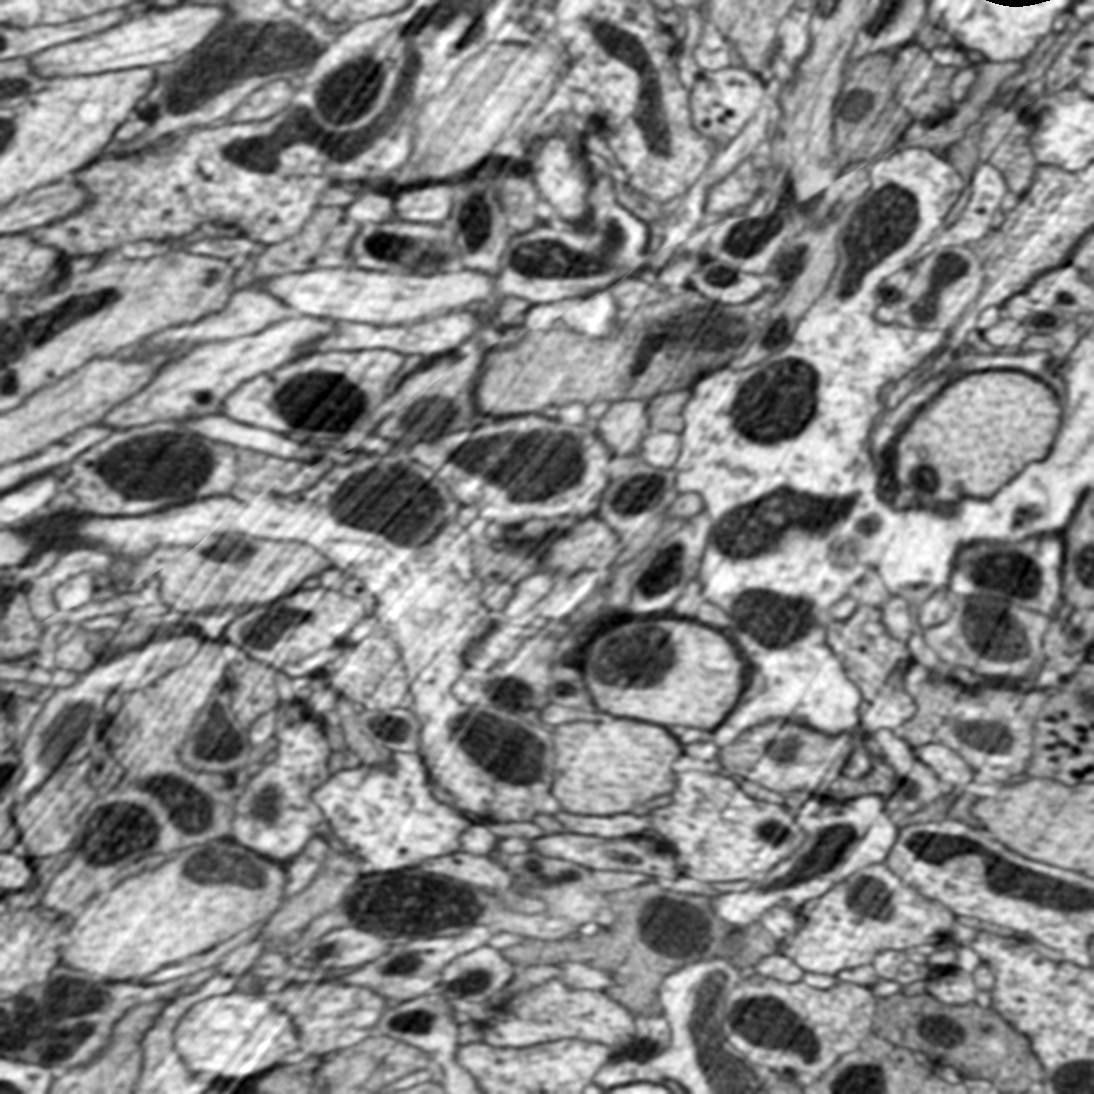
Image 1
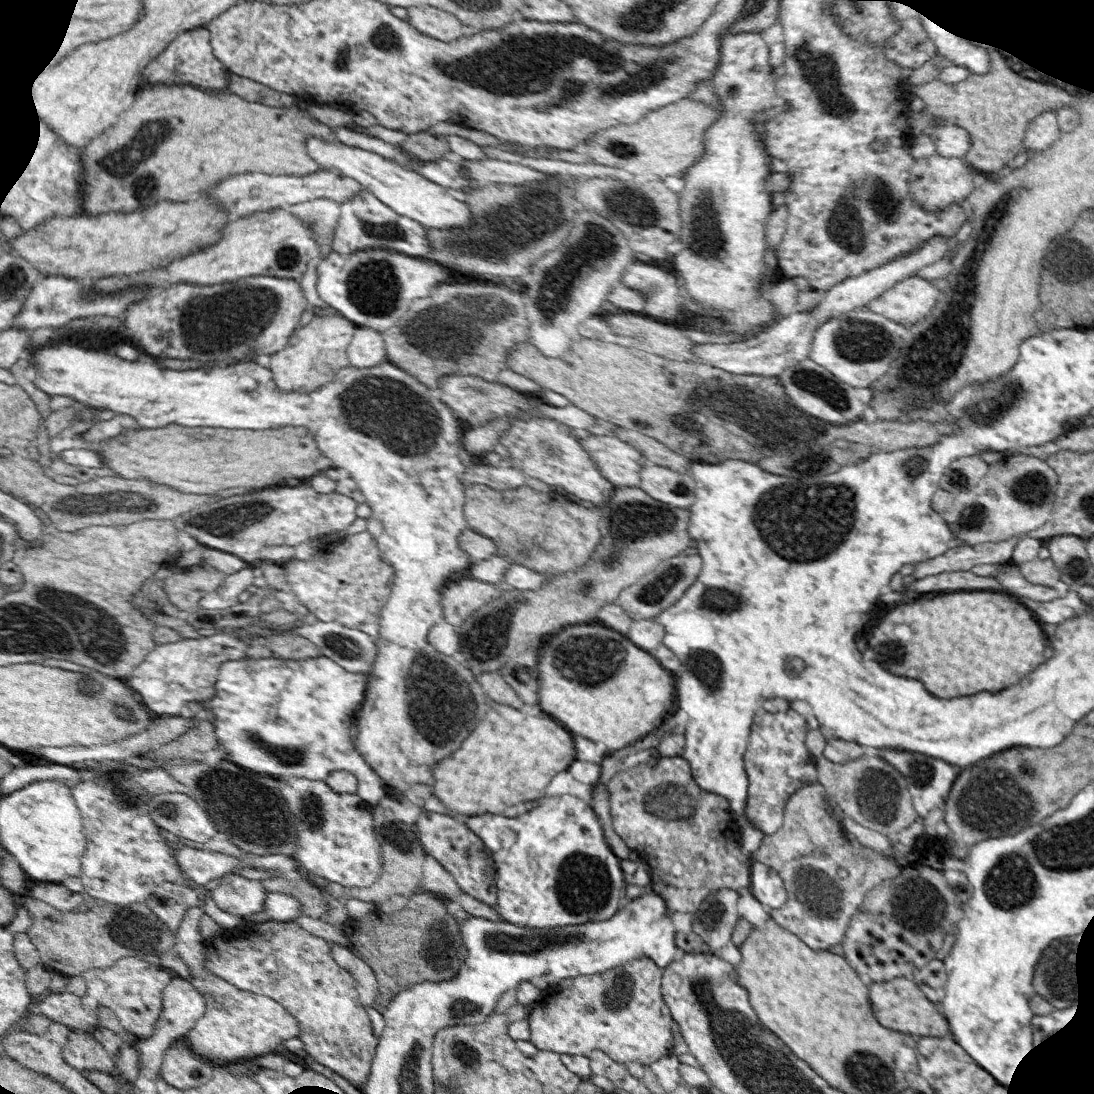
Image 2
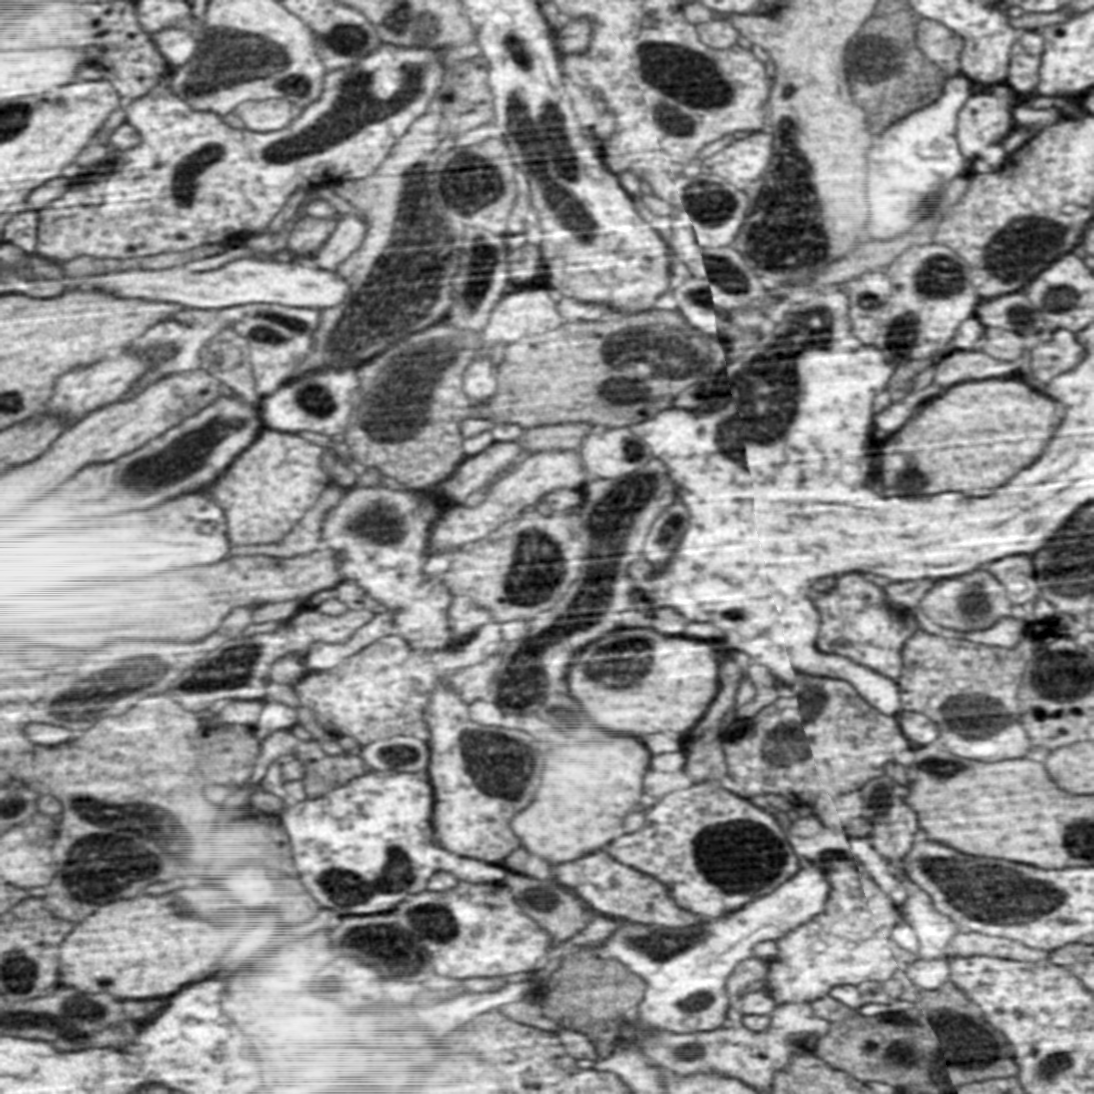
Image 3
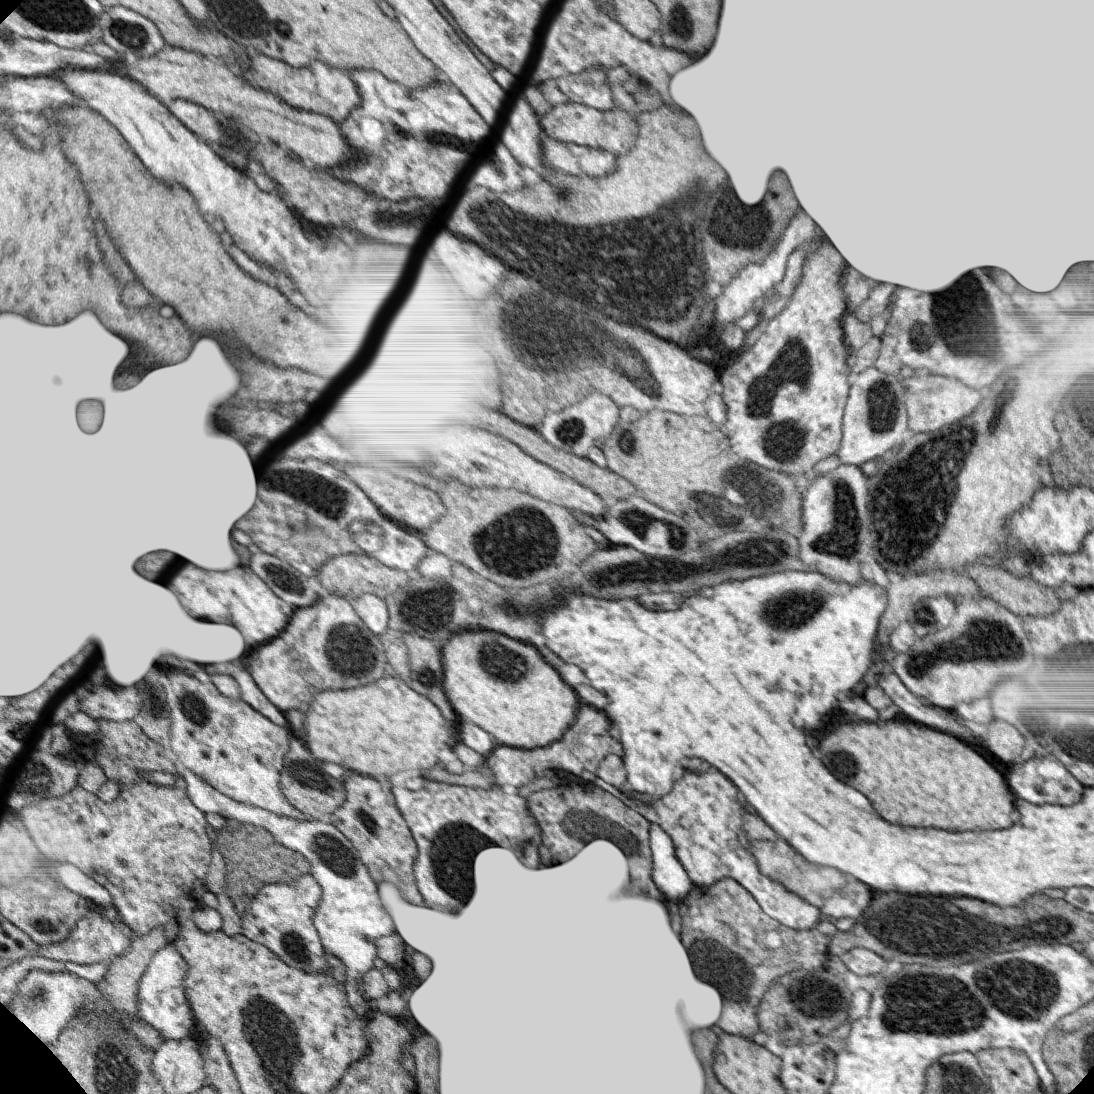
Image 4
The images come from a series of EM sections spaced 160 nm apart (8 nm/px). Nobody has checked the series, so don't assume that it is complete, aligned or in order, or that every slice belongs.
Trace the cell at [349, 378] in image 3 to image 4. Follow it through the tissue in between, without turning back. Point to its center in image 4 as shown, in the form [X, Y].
[473, 270]

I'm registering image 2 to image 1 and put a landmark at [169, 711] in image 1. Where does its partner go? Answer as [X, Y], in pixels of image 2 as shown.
[105, 564]

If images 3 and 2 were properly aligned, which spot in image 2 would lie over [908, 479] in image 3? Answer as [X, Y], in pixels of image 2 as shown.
[891, 648]

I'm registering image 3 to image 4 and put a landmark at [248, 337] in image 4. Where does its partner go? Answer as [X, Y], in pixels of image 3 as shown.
[173, 611]

